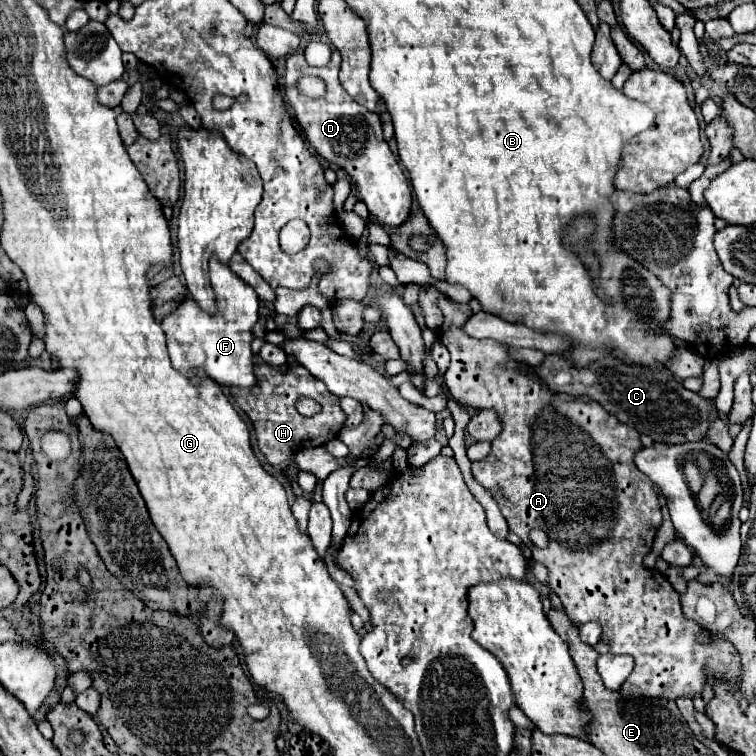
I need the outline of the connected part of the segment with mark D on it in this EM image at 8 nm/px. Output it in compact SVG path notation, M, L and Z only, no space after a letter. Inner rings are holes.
M303 51L293 53L287 59L287 69L285 69L287 105L293 107L295 117L299 121L301 129L305 131L309 145L323 159L327 159L329 163L335 163L343 171L347 171L351 181L355 181L357 197L367 205L369 213L375 215L385 229L389 229L389 231L397 229L411 213L411 201L413 201L411 187L407 185L407 179L405 179L395 155L391 153L389 145L383 141L381 119L375 113L367 111L363 105L359 105L341 87L339 77L337 77L339 67L341 67L341 55L337 51L333 51L331 61L325 67L307 65ZM303 75L315 75L315 77L323 79L327 93L319 99L311 99L311 97L301 95L297 89L297 81Z

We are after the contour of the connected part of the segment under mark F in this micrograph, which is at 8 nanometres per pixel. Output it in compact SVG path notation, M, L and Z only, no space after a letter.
M211 257L209 261L209 273L211 273L211 287L215 293L217 311L215 313L203 311L195 303L195 299L187 293L177 305L177 309L173 309L161 321L161 327L167 335L167 349L169 349L171 361L175 369L181 373L201 369L217 383L223 383L227 389L231 387L251 389L257 383L253 375L251 327L259 319L259 313L257 313L259 297L253 287L243 283L225 263L221 263L215 257Z

